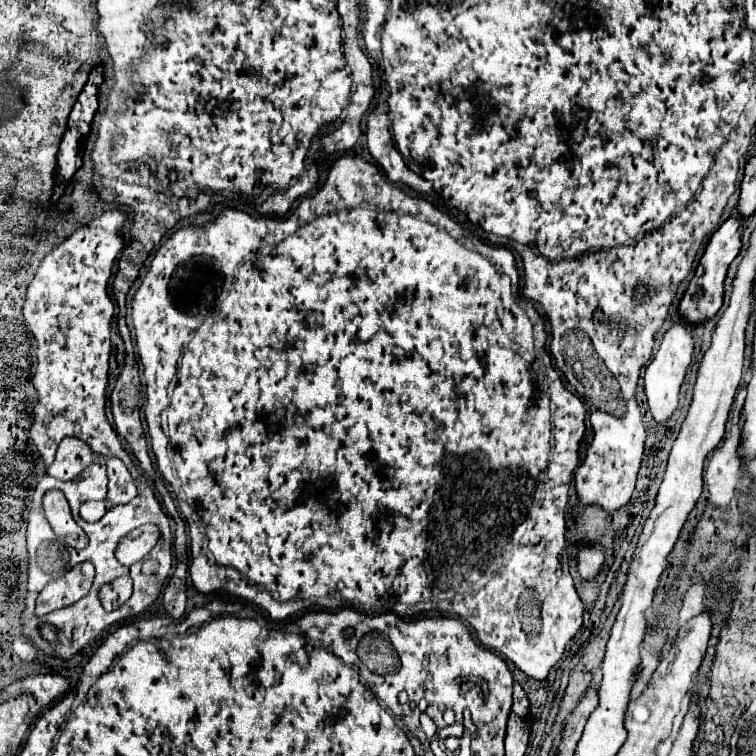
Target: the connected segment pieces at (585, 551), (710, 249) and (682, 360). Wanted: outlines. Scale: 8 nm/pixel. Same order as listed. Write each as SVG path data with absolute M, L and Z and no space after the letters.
M582 543L580 545L578 573L584 579L592 579L600 571L602 563L604 563L604 549L602 549L602 545L598 545L598 543L592 543L592 545Z
M726 219L720 229L710 237L708 245L706 245L706 251L696 267L696 273L694 273L694 279L690 281L680 305L678 305L678 315L682 321L686 321L688 325L700 325L704 321L708 321L710 317L714 317L718 313L718 309L722 307L722 295L724 295L724 279L726 279L726 271L728 271L728 265L736 259L736 255L740 253L740 233L738 233L738 227L740 227L740 219Z
M678 323L678 325L674 325L674 327L668 329L668 333L662 339L662 345L660 345L656 357L646 367L644 389L646 389L646 397L648 397L648 403L650 403L652 417L658 423L666 421L674 413L674 409L678 405L680 385L682 385L684 375L686 375L686 369L688 369L688 365L692 361L692 349L694 349L694 341L692 341L690 327L686 323Z

